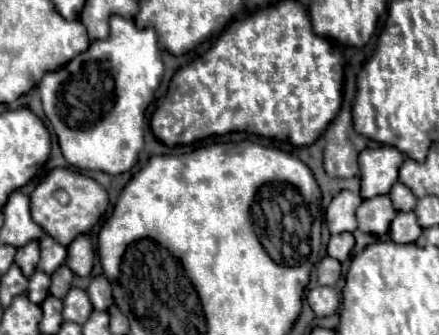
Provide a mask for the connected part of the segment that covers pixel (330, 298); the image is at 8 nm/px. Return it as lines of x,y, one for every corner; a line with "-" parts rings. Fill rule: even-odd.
315,287
309,291
307,301
317,317
327,317
337,313
339,309
339,297
333,287

